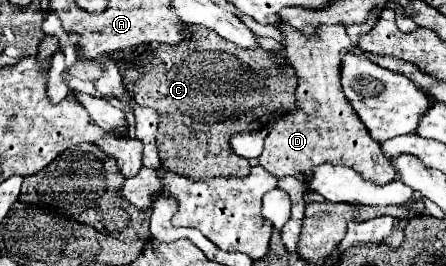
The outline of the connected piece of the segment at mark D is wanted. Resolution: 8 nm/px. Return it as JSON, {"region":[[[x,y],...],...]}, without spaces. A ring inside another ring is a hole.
{"region":[[[278,24],[278,28],[288,40],[286,58],[298,76],[298,110],[270,122],[260,164],[278,178],[294,176],[300,182],[310,182],[314,168],[320,164],[340,164],[354,168],[364,180],[376,182],[378,186],[392,182],[396,172],[390,160],[382,154],[380,144],[370,138],[368,130],[364,130],[364,124],[346,102],[340,86],[342,50],[352,48],[344,26],[320,26],[314,38],[304,38],[298,30],[292,30],[284,24]]]}

